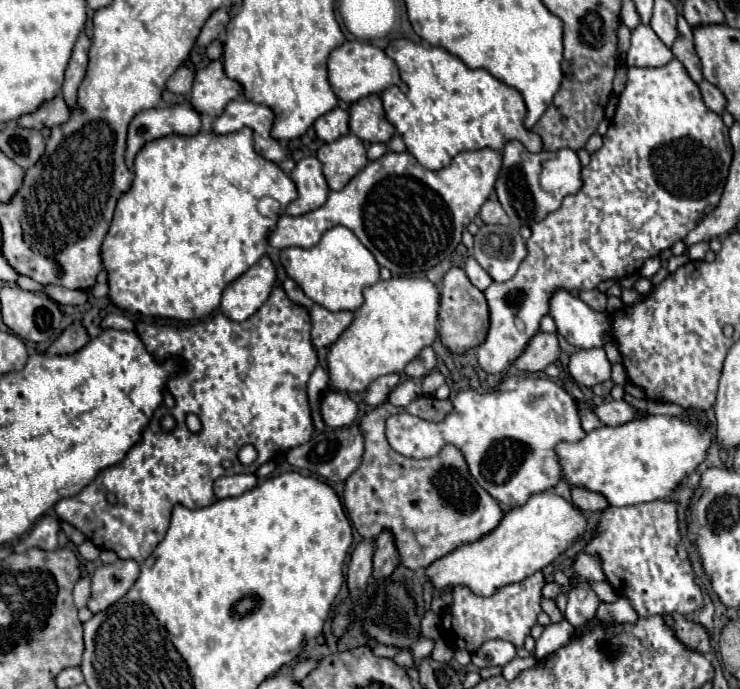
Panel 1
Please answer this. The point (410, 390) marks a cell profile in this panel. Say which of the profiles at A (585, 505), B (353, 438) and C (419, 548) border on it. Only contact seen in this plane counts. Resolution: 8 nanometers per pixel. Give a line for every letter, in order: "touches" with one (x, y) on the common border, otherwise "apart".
A: apart
B: apart
C: touches (394, 405)

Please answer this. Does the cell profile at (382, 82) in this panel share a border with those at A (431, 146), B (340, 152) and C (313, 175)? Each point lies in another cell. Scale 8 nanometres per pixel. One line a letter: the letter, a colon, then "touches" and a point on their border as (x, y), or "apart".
A: touches (398, 74)
B: apart
C: apart

